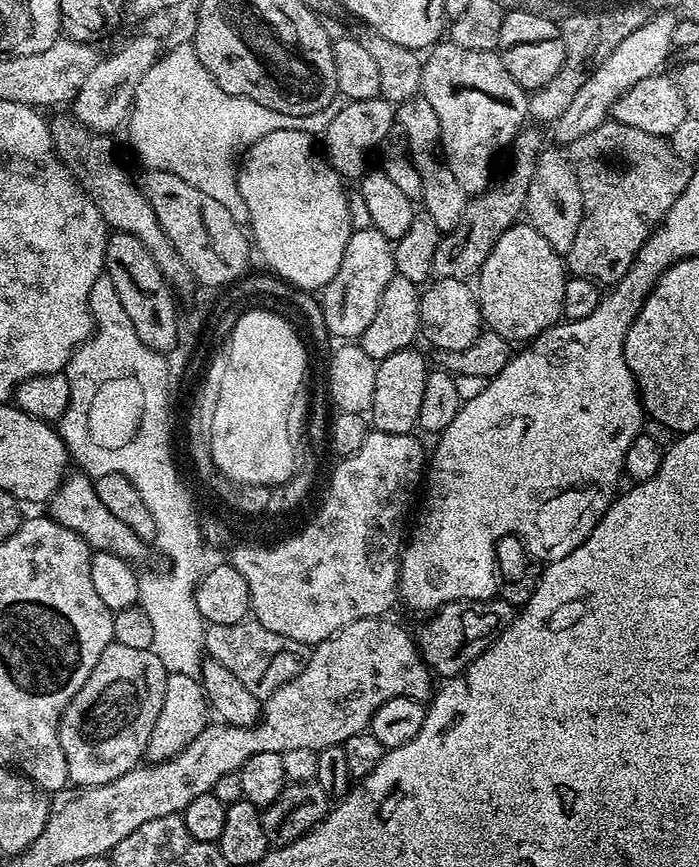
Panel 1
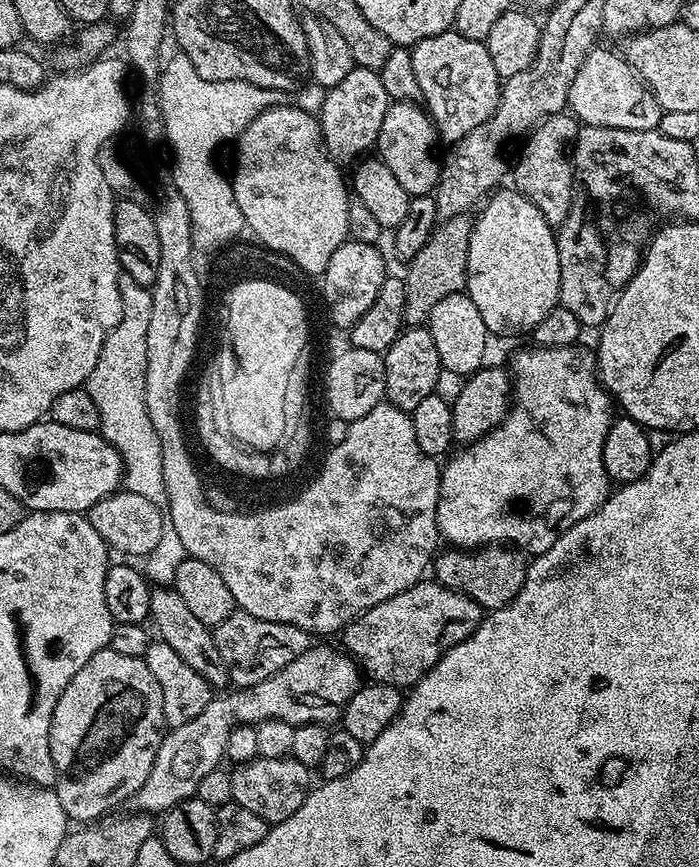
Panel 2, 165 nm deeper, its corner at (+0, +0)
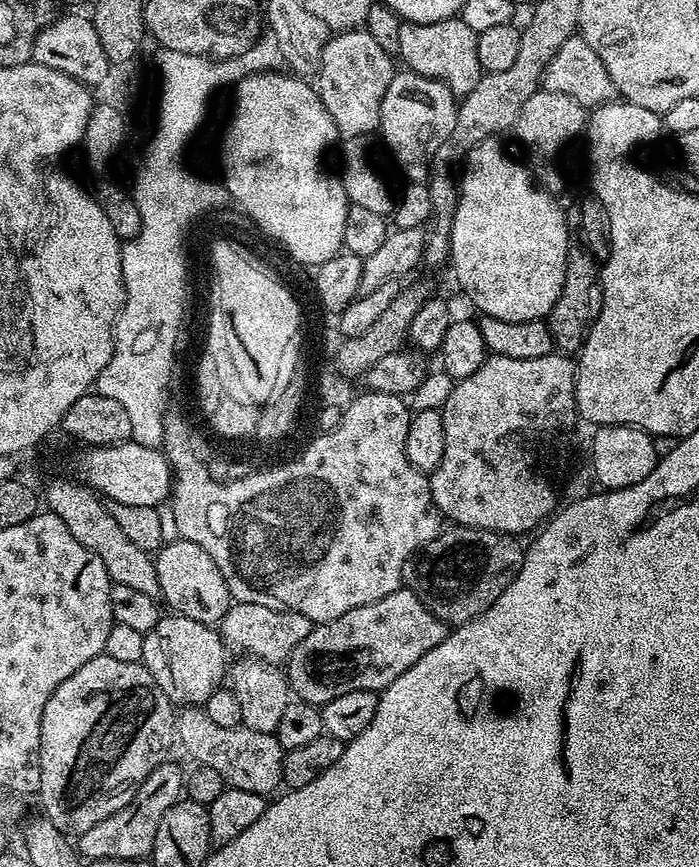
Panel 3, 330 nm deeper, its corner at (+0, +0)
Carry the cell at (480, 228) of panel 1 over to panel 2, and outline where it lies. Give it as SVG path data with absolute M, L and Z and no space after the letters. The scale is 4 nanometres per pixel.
M468 214L443 221L432 233L430 242L426 242L422 250L418 250L414 259L407 261L408 276L403 277L406 286L405 325L427 325L428 315L442 298L465 291L468 282L468 247L473 223L473 217Z

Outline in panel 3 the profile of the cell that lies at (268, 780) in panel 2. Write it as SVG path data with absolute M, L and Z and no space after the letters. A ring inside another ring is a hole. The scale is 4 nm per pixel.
M188 706L184 713L176 716L178 744L184 747L186 755L196 764L205 764L222 774L225 785L238 790L250 790L253 794L271 797L281 787L284 775L282 762L286 749L276 741L270 732L259 732L238 726L218 726L210 722L203 707ZM273 791L273 792L272 792Z

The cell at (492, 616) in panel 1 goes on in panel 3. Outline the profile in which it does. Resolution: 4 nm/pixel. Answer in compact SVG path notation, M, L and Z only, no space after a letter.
M402 586L394 594L386 594L386 598L378 598L378 602L358 606L358 610L342 614L342 618L334 618L334 622L315 625L312 632L294 646L286 661L288 687L295 699L317 706L323 706L342 694L350 694L350 690L370 690L379 694L394 682L394 678L406 674L422 654L440 647L445 635L446 625L426 607L418 594Z

